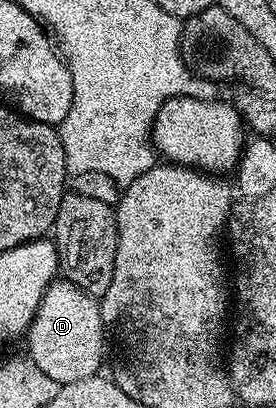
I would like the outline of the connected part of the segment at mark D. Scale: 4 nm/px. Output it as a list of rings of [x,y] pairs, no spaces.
[[[55,279],[46,289],[46,294],[42,296],[40,307],[32,319],[29,331],[26,332],[24,344],[27,345],[28,355],[40,367],[40,371],[45,371],[51,379],[56,379],[59,385],[76,383],[76,379],[88,379],[99,372],[102,365],[102,307],[95,298],[90,297],[80,287],[73,285],[71,281],[65,279]]]

